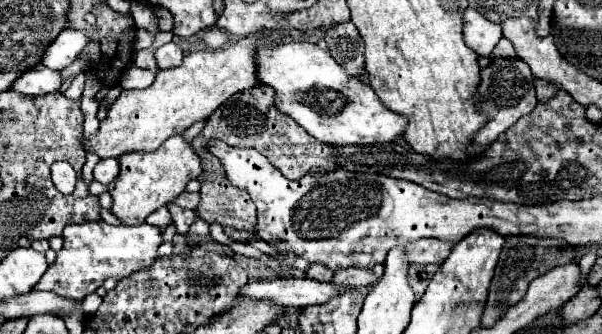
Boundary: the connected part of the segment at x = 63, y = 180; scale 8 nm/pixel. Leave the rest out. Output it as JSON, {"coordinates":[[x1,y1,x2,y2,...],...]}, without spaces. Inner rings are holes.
{"coordinates":[[59,161,51,166,52,181,61,193,73,193,75,189,75,173,69,163]]}

